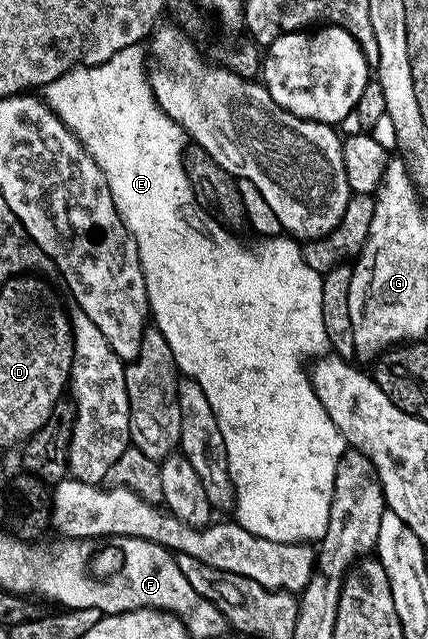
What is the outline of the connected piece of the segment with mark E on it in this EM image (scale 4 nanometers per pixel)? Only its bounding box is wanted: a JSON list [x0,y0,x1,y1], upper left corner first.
[41,45,345,544]

